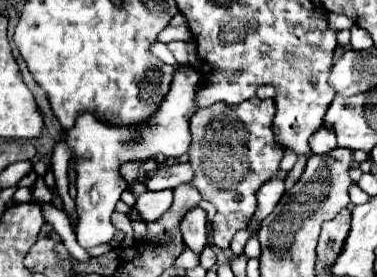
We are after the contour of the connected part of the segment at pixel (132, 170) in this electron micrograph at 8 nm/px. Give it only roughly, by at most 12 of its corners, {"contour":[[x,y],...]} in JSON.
{"contour":[[126,162],[120,174],[128,188],[140,178],[144,162]]}

